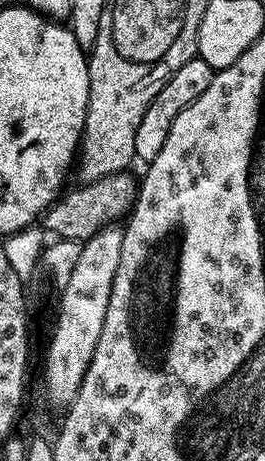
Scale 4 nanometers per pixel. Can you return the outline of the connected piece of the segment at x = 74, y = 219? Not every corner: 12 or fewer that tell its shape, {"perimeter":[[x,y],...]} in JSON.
{"perimeter":[[112,173],[58,196],[43,222],[74,243],[98,236],[137,200],[138,178]]}

